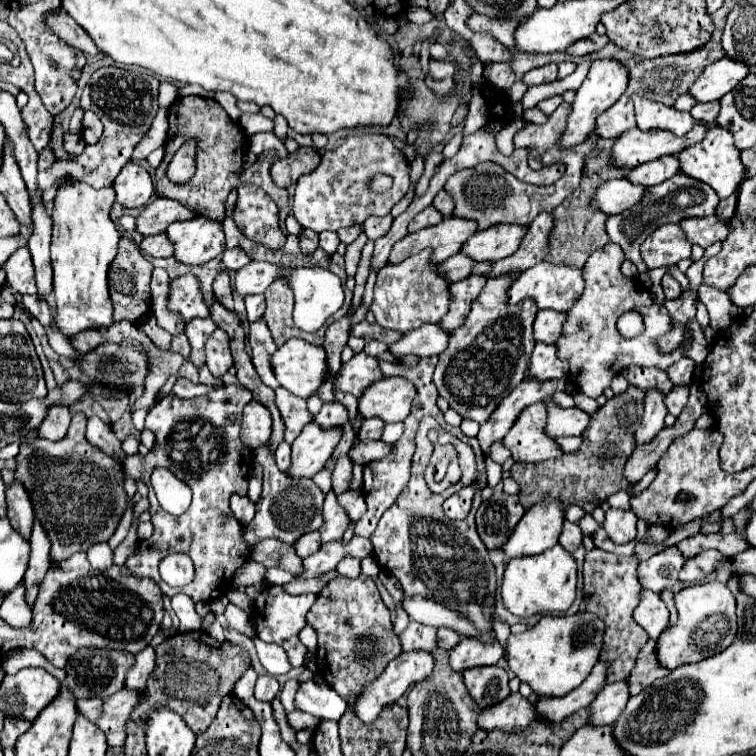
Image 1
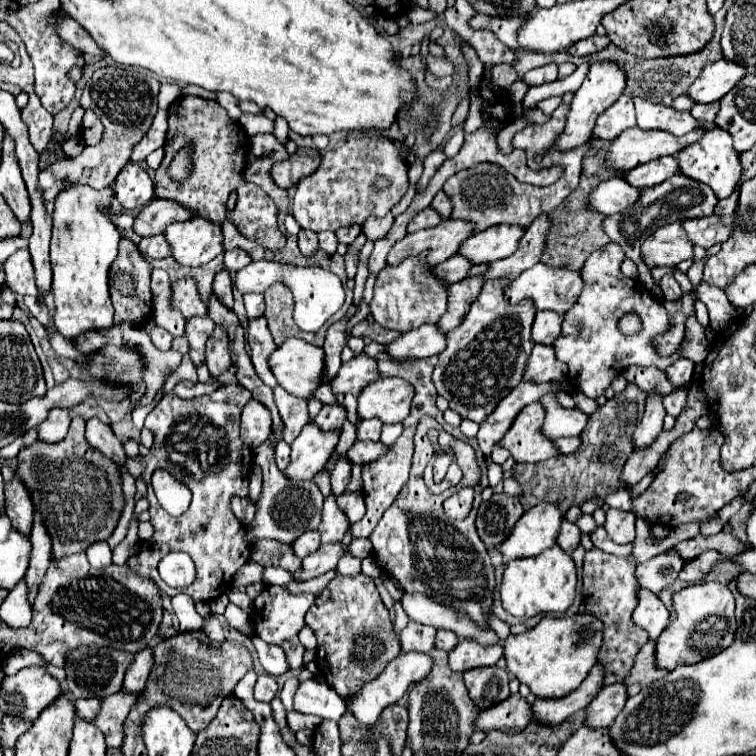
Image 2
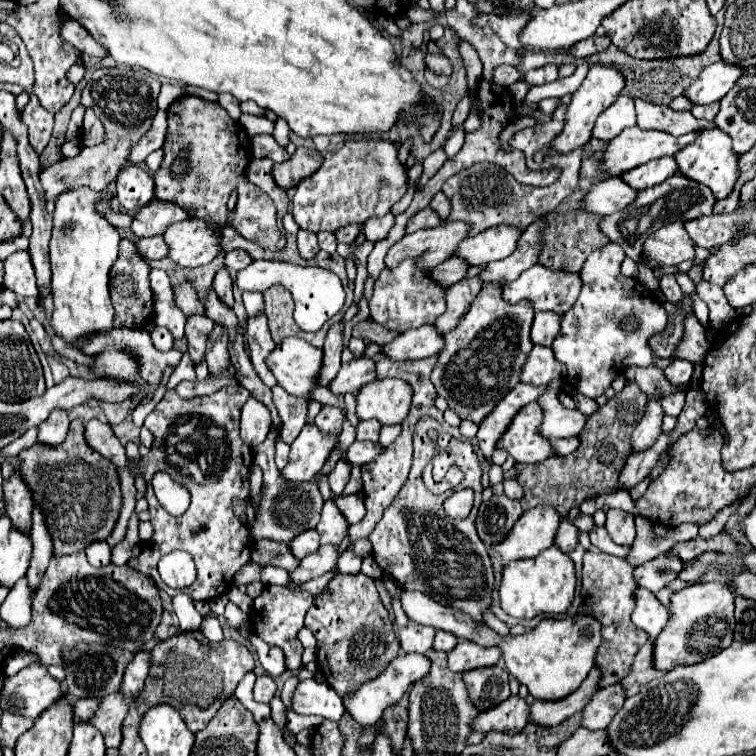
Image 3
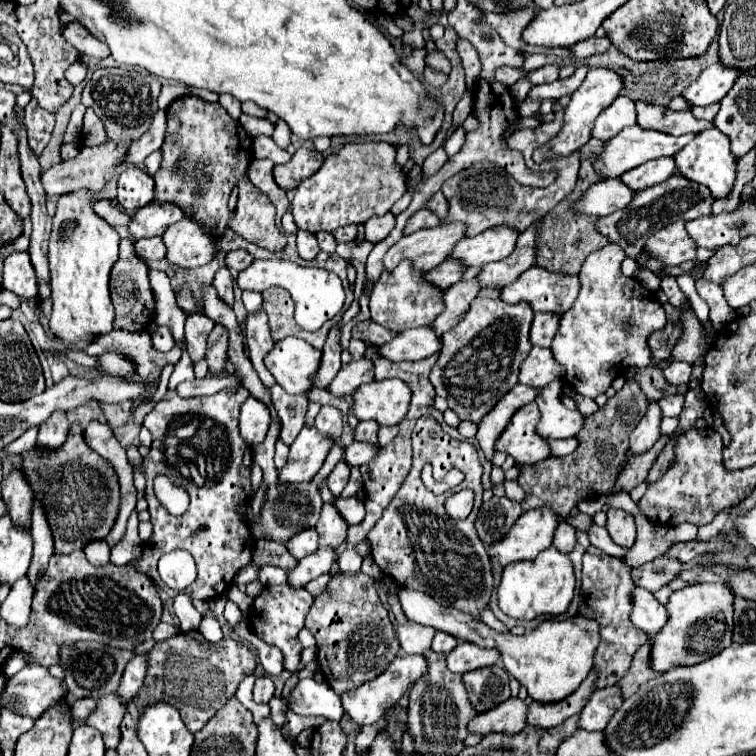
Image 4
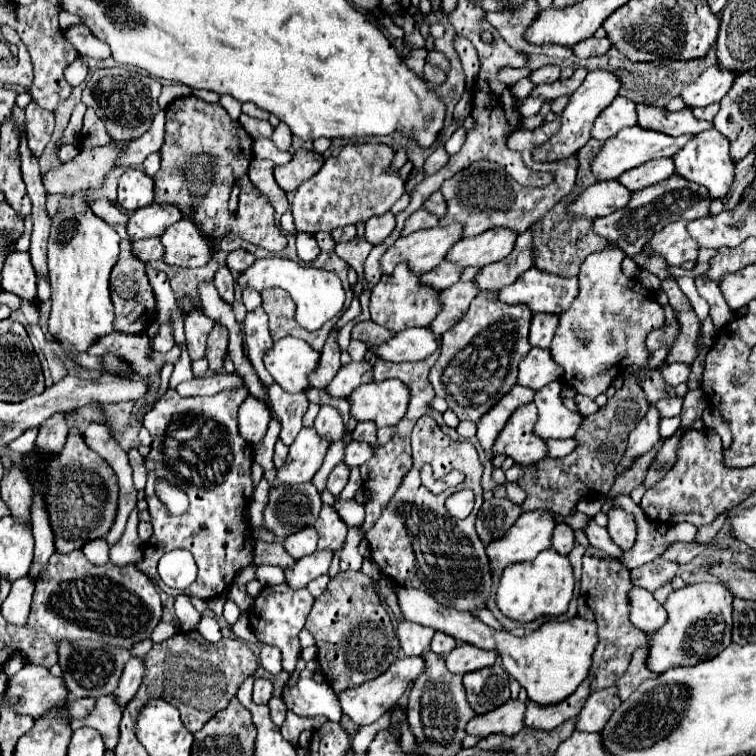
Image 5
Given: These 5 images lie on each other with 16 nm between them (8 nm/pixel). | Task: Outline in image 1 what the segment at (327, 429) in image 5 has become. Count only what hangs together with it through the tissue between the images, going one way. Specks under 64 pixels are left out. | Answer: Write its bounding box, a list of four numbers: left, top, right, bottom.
[314,402,348,428]

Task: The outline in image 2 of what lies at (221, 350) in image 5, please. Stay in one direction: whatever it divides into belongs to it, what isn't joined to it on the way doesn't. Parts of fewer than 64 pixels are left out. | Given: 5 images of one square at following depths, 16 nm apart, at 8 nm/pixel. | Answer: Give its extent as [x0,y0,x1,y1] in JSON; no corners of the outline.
[206,326,232,376]

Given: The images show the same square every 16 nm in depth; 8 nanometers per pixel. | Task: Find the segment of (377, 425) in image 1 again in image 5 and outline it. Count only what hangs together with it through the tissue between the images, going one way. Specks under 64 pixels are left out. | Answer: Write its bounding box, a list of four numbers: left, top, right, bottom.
[352,422,376,446]

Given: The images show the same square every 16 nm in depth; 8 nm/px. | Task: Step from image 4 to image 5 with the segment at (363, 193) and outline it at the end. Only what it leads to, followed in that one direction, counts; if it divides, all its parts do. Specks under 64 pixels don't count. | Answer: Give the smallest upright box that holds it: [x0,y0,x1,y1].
[292,144,404,234]

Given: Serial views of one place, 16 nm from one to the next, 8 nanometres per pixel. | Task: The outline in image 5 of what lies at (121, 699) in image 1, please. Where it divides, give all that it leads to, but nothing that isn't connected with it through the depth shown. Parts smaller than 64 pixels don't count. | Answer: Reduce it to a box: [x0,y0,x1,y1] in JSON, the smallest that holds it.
[70,696,122,750]

